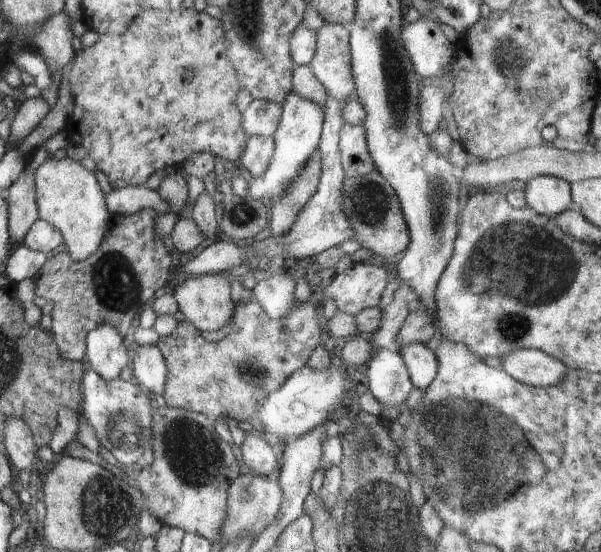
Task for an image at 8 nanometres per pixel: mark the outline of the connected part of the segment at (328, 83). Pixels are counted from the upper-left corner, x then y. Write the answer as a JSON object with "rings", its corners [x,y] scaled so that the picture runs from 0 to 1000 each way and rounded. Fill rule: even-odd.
{"rings":[[[541,42],[526,58],[526,96],[514,123],[544,170],[562,185],[589,170],[581,49]]]}

